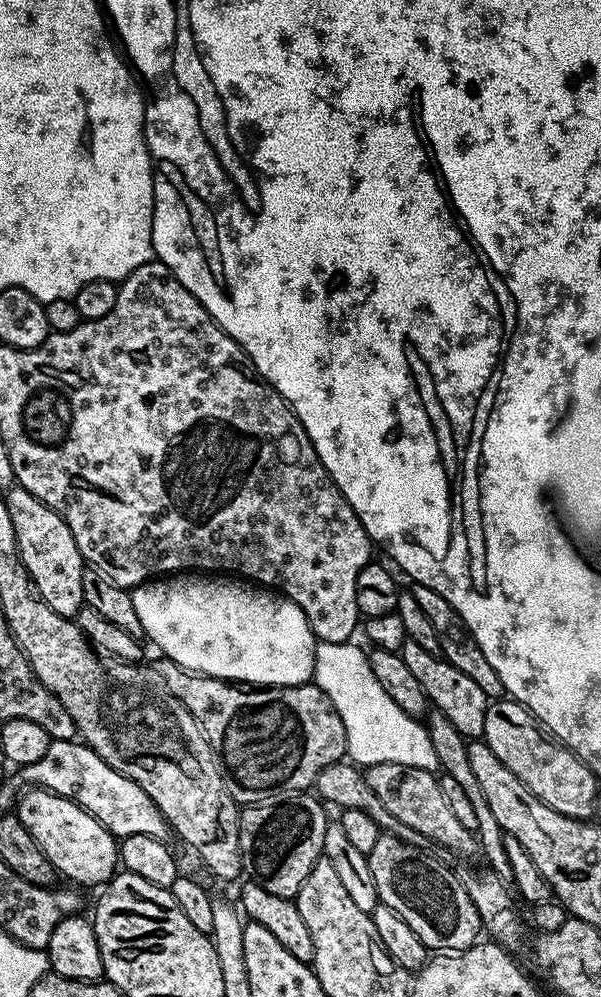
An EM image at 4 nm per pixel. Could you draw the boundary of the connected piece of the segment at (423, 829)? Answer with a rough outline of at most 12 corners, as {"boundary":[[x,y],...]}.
{"boundary":[[367,765],[398,822],[452,852],[477,851],[436,772]]}

